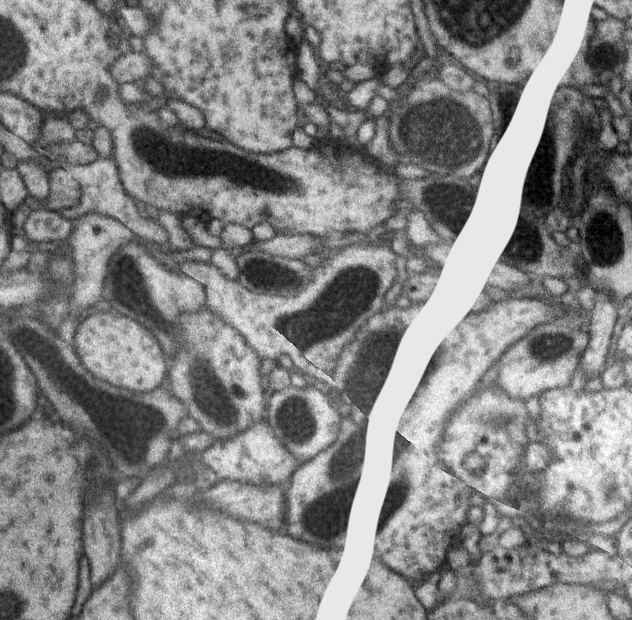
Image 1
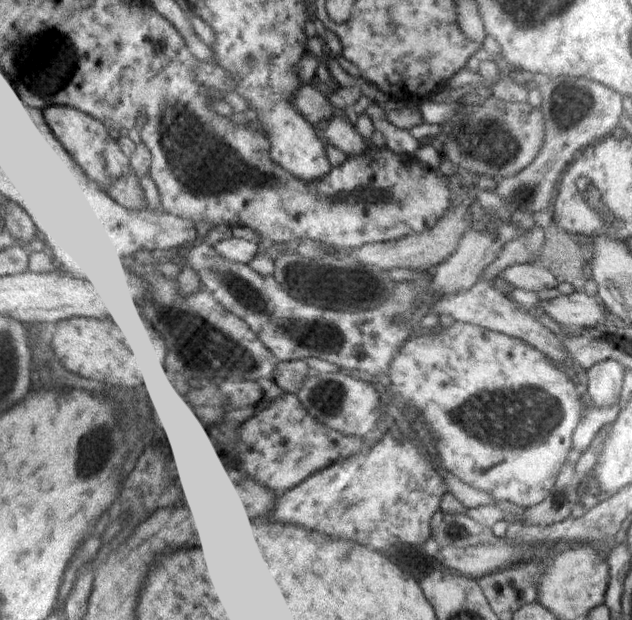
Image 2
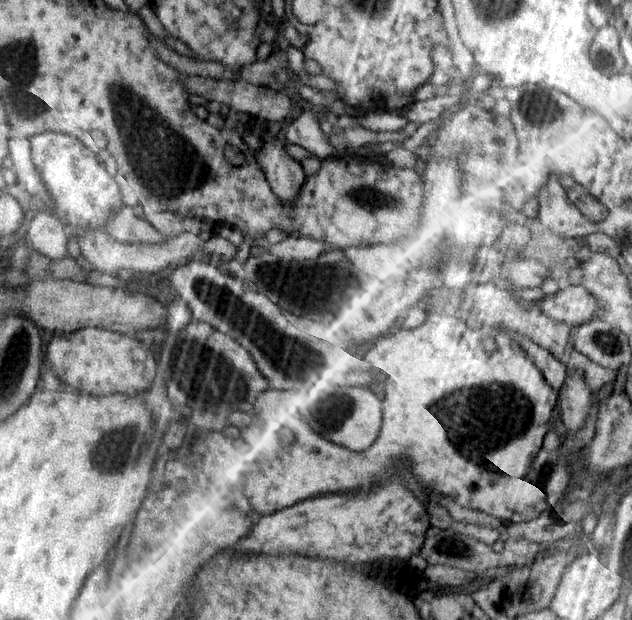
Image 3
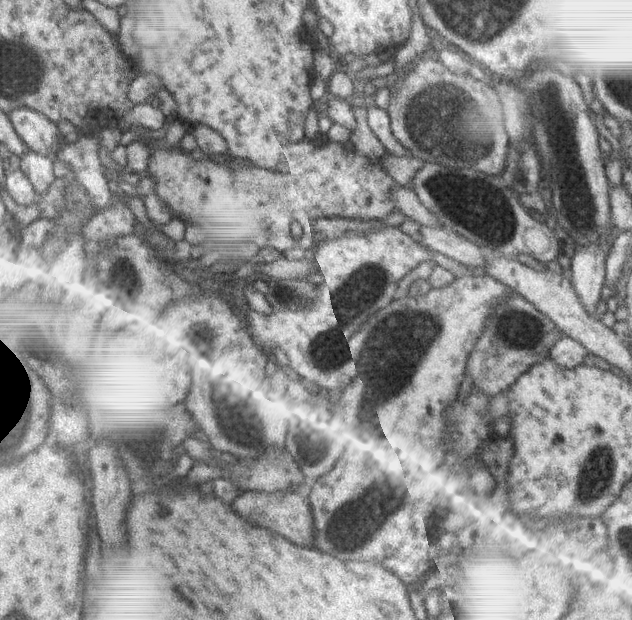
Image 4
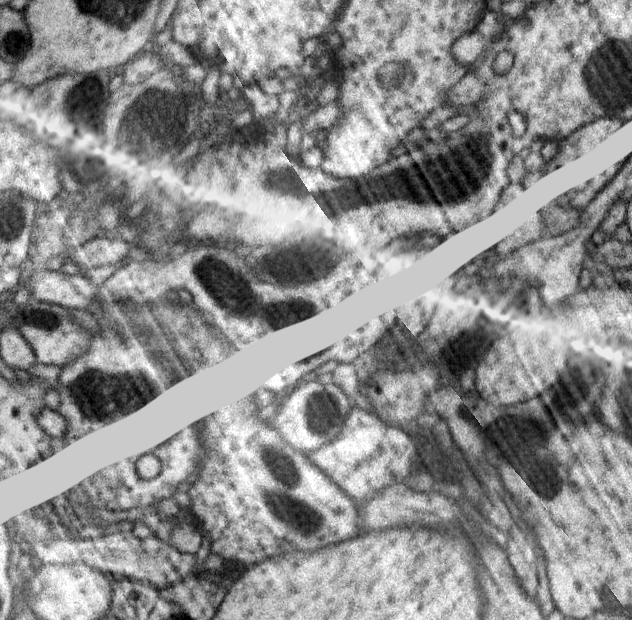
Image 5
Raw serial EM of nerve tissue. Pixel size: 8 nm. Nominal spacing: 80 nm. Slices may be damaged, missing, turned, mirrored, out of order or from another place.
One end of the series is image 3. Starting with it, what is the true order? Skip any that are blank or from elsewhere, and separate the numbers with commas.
3, 2, 5, 1, 4

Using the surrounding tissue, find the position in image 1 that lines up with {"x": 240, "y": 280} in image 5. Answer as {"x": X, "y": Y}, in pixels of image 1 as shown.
{"x": 335, "y": 293}

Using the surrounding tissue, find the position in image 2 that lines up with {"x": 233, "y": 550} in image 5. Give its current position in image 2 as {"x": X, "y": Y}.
{"x": 411, "y": 539}

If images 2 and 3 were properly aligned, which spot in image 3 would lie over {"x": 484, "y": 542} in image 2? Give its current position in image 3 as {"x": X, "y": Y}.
{"x": 483, "y": 557}

